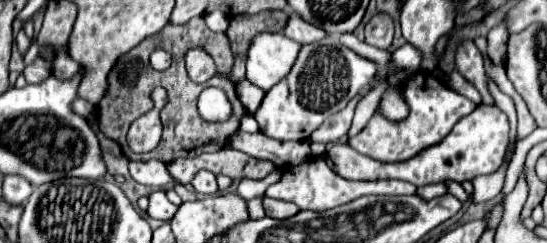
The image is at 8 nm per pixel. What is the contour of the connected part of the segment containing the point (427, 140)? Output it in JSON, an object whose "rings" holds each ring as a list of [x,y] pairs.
{"rings":[[[425,70],[411,74],[403,82],[401,98],[409,106],[409,116],[405,120],[389,120],[383,114],[375,112],[367,122],[367,126],[357,136],[349,138],[347,144],[355,148],[359,154],[365,154],[379,162],[409,160],[423,148],[439,144],[463,116],[475,110],[475,104],[469,98],[457,94],[455,90],[445,86],[433,72],[425,72]]]}

